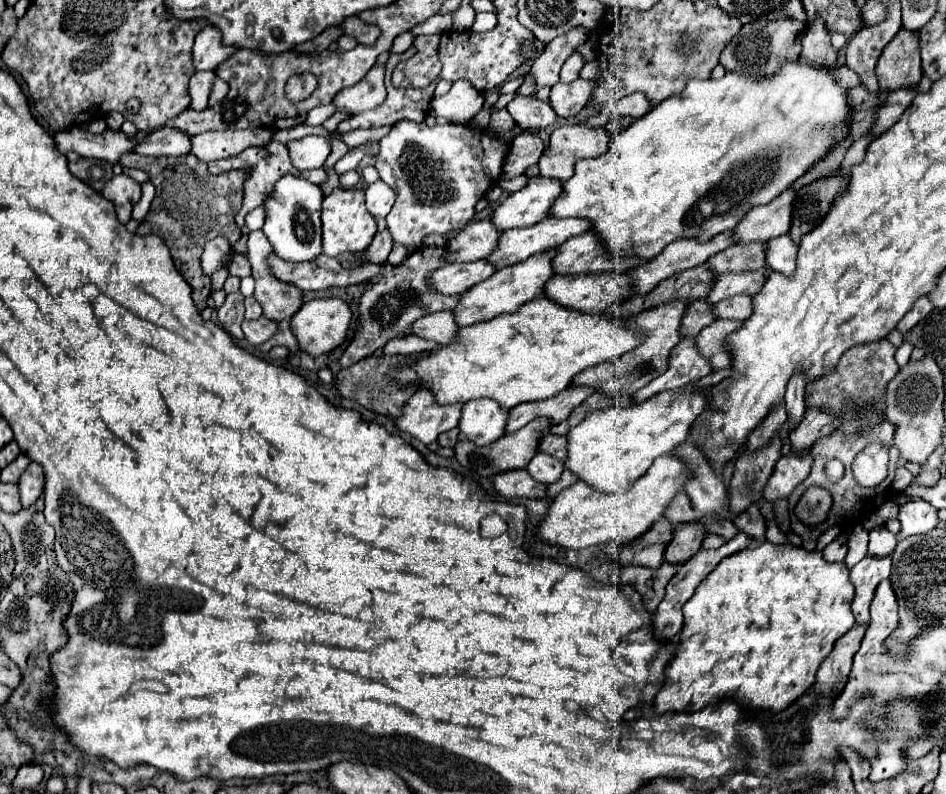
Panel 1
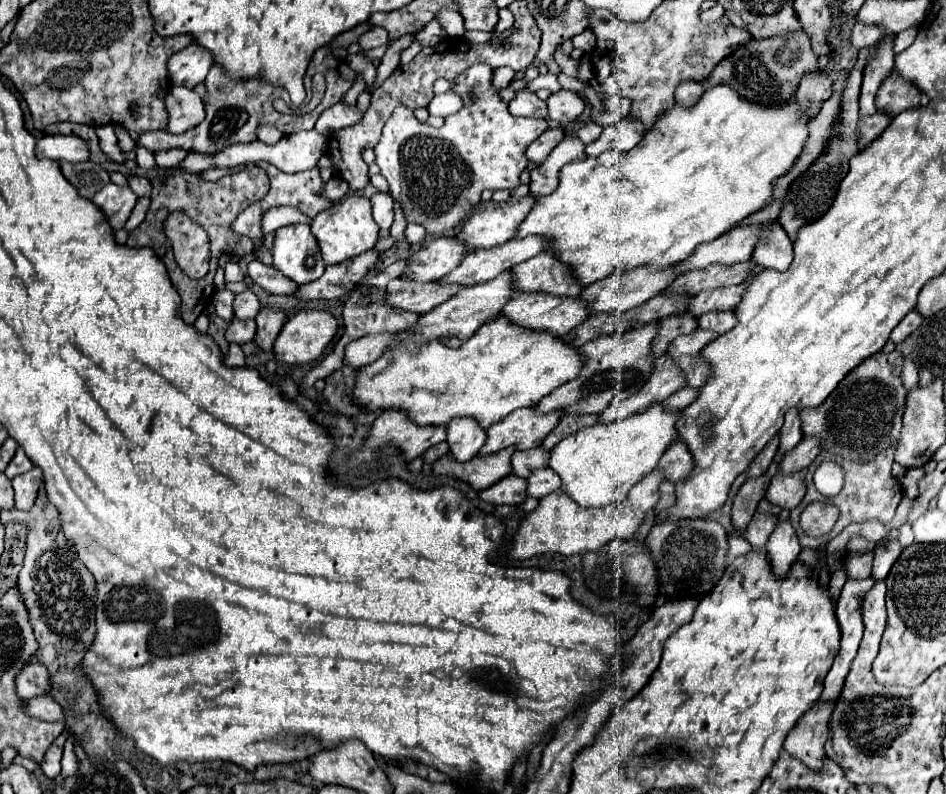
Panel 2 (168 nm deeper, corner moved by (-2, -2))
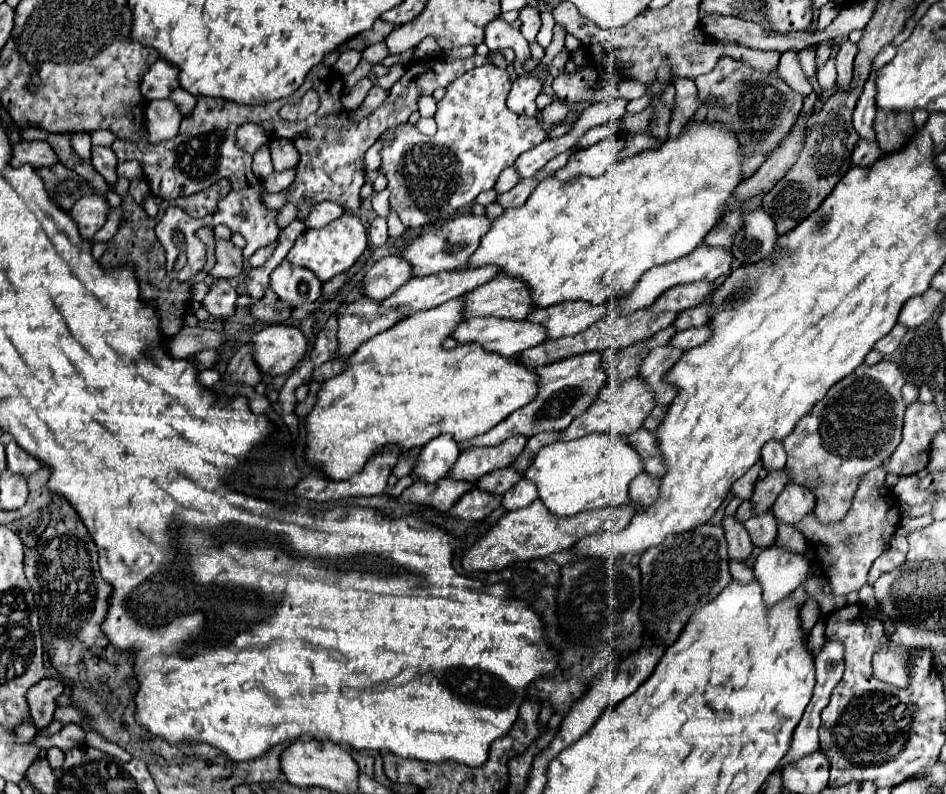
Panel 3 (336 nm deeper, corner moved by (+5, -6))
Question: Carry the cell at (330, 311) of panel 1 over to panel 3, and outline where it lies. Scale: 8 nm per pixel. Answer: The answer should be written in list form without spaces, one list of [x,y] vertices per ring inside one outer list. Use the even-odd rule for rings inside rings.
[[[269,325],[253,335],[255,363],[267,375],[287,375],[307,353],[307,337],[295,325]]]

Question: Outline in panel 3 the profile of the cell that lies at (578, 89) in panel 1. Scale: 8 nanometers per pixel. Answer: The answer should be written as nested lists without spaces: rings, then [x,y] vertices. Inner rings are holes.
[[[555,99],[551,105],[547,105],[547,107],[541,111],[541,121],[543,121],[545,125],[559,125],[559,123],[563,123],[563,121],[567,119],[567,113],[569,113],[567,105],[565,105],[563,101]]]

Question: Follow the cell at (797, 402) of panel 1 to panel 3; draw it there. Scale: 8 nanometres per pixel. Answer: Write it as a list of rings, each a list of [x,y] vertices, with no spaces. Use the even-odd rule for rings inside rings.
[[[771,439],[769,443],[765,443],[765,447],[763,447],[763,451],[761,451],[761,459],[763,459],[763,467],[765,467],[767,471],[783,469],[783,467],[785,467],[785,461],[787,461],[783,443],[777,441],[777,439]]]

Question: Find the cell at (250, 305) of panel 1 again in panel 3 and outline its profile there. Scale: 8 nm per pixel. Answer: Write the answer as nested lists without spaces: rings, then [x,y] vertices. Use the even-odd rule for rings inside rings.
[[[219,279],[217,283],[211,285],[211,291],[203,299],[203,305],[207,307],[207,311],[213,317],[227,319],[227,317],[235,315],[235,309],[237,309],[235,301],[237,301],[237,293],[235,293],[233,285],[227,279]]]

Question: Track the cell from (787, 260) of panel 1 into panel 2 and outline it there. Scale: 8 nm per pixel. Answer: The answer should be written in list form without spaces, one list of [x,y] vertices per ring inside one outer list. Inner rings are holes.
[[[772,221],[768,231],[764,231],[764,239],[756,243],[750,261],[764,269],[786,271],[792,263],[792,241],[784,235],[784,229],[778,221]]]

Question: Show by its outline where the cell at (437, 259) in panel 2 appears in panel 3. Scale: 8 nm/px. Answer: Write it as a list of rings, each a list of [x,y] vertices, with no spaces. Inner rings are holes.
[[[399,255],[383,257],[363,277],[363,295],[383,301],[409,279],[413,279],[413,265],[405,263],[405,259]]]

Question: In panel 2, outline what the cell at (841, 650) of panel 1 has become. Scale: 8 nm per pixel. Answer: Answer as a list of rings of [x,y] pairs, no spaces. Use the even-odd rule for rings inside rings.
[[[816,703],[784,741],[784,749],[812,771],[820,771],[820,763],[826,759],[824,739],[828,737],[828,719],[832,709],[834,703]]]

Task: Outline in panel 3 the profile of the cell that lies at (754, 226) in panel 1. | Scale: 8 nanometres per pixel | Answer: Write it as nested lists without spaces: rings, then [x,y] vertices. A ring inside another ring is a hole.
[[[705,243],[701,247],[697,247],[697,251],[691,251],[689,255],[673,261],[673,263],[665,263],[661,267],[653,267],[653,271],[647,271],[643,277],[641,277],[641,283],[637,283],[637,287],[625,297],[625,313],[633,313],[641,307],[649,307],[655,303],[655,299],[675,287],[675,285],[681,285],[681,283],[689,283],[689,281],[699,281],[699,279],[707,279],[707,281],[715,281],[723,275],[729,275],[731,273],[731,267],[733,267],[733,255],[731,251],[723,249],[723,247],[707,247]]]

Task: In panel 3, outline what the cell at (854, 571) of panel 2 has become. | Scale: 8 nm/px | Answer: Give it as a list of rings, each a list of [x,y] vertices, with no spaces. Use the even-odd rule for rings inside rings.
[[[881,465],[861,477],[851,507],[841,521],[825,525],[819,523],[815,513],[811,511],[794,525],[815,549],[819,565],[823,567],[823,571],[831,581],[833,595],[849,595],[851,591],[859,591],[867,583],[867,571],[873,565],[873,561],[889,547],[889,539],[895,533],[895,525],[901,519],[901,511],[899,511],[899,499],[885,485],[885,475],[887,469],[885,465]],[[847,535],[853,537],[849,545],[845,543]]]

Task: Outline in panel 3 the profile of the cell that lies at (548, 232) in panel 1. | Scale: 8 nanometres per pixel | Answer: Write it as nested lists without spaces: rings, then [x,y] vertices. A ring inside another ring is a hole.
[[[481,265],[481,267],[467,267],[467,269],[453,269],[453,271],[441,271],[435,275],[427,275],[427,277],[413,277],[405,287],[401,287],[397,293],[393,293],[389,299],[383,301],[385,307],[395,307],[405,315],[411,315],[415,311],[421,309],[431,309],[437,307],[453,297],[465,295],[481,285],[485,285],[489,279],[493,279],[499,273],[499,269],[495,265]]]

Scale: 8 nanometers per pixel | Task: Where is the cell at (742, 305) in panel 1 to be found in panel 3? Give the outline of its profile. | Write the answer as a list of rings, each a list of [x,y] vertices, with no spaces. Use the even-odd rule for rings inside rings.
[[[701,325],[701,327],[691,327],[691,329],[685,329],[685,331],[677,331],[677,335],[671,339],[669,345],[673,347],[681,347],[683,351],[687,349],[693,349],[697,345],[703,345],[709,337],[711,337],[713,329],[707,325]]]

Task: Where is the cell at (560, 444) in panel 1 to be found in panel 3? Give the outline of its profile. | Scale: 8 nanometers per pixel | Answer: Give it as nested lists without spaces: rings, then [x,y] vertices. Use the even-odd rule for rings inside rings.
[[[511,465],[509,467],[503,467],[503,469],[497,469],[493,473],[487,473],[479,479],[477,487],[487,491],[487,493],[505,493],[507,489],[511,489],[515,483],[519,483],[525,475],[523,473],[517,473]]]

